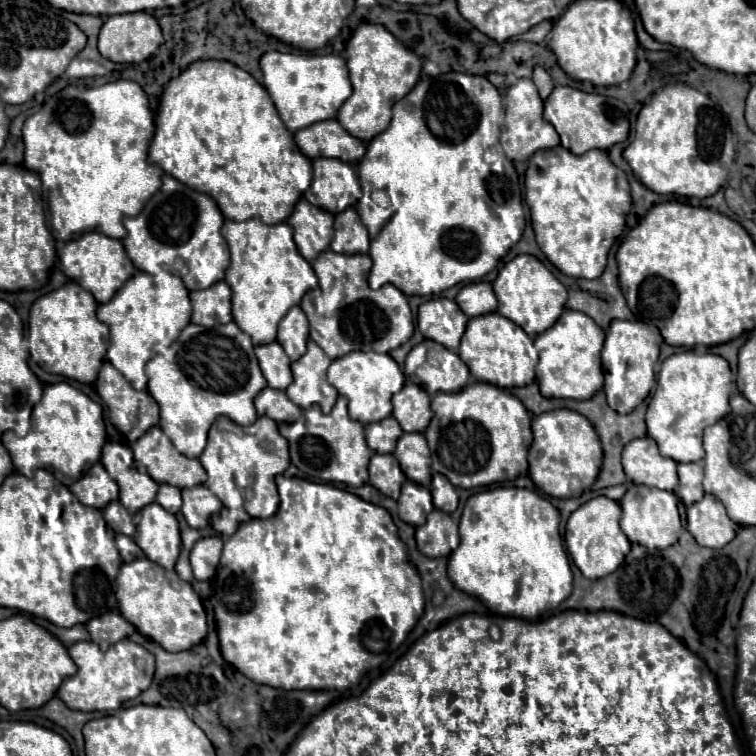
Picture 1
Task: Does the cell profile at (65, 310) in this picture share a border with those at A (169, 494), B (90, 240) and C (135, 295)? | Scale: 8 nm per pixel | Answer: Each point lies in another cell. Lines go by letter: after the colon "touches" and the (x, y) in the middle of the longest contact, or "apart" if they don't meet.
A: apart
B: touches (86, 289)
C: touches (108, 330)

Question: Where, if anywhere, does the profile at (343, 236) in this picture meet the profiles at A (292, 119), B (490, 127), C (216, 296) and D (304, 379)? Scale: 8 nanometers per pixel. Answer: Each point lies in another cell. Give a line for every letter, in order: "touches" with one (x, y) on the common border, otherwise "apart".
A: apart
B: touches (365, 228)
C: apart
D: apart

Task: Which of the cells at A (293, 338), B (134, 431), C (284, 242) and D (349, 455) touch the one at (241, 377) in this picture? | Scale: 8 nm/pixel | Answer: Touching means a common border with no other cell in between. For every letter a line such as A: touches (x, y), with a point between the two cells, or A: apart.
A: apart
B: touches (155, 402)
C: touches (244, 332)
D: apart

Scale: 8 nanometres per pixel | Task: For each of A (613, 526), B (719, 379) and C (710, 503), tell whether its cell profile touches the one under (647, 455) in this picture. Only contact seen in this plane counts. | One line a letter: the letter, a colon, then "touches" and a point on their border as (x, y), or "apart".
A: apart
B: touches (659, 451)
C: apart

